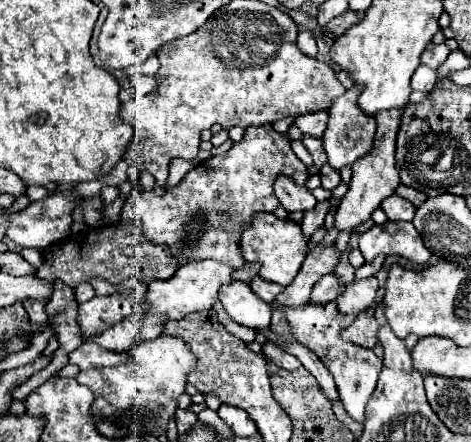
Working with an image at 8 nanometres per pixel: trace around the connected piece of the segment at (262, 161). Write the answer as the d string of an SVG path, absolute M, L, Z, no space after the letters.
M272 125L248 127L240 143L224 155L210 157L194 167L176 187L168 189L162 197L134 189L122 211L122 221L140 221L146 239L158 245L168 245L178 263L212 259L230 267L242 267L244 257L240 251L240 237L244 231L244 213L252 217L258 211L276 211L280 205L274 195L274 181L278 175L296 179L298 185L306 183L308 169L290 149L290 139L272 129Z

